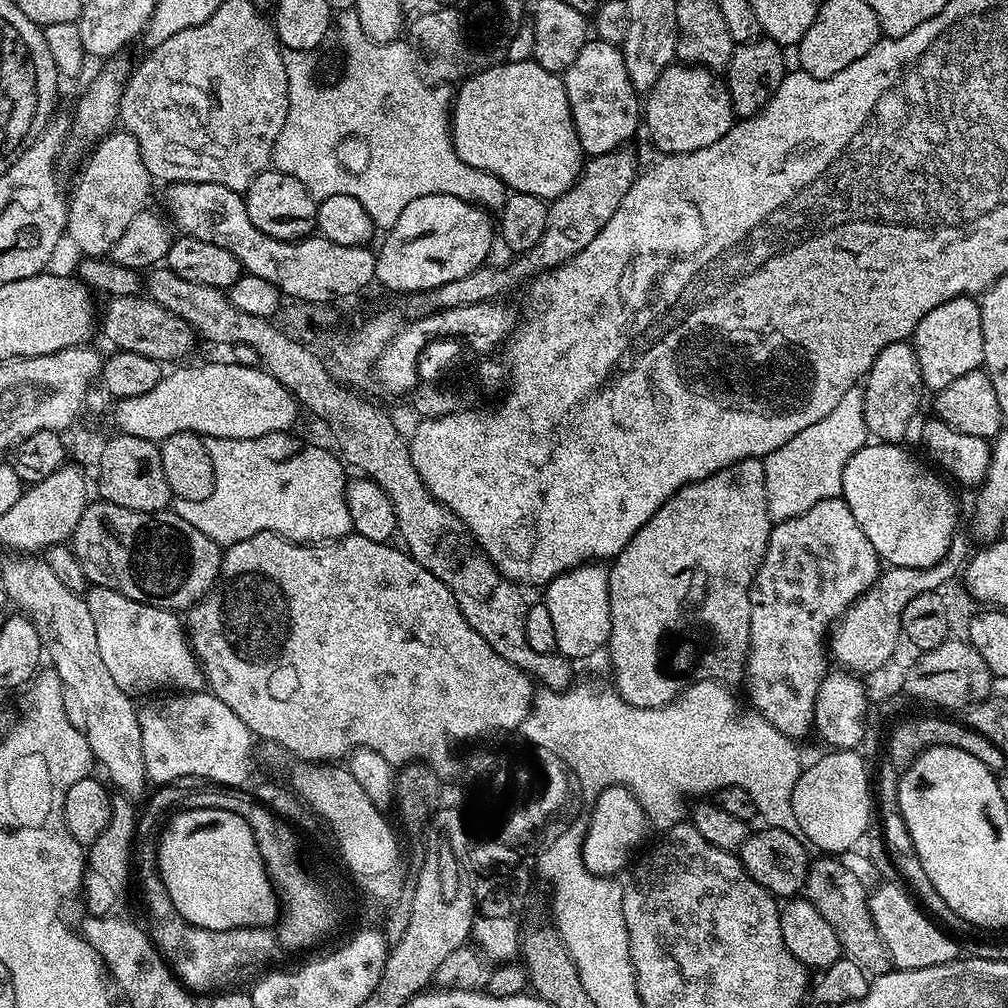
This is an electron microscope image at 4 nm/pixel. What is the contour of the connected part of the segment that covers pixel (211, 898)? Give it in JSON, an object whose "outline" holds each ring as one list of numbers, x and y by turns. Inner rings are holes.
{"outline":[[187,807,176,810,181,812,173,814,172,821,160,832,160,841,154,844,156,869,160,872,172,908,178,910,186,922,206,930,227,932,229,928,259,929,264,926,260,924,275,925,278,919,277,896,246,819,221,808]]}

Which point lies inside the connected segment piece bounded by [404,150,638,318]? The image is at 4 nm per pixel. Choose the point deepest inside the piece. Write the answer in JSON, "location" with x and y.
{"location":[573,220]}

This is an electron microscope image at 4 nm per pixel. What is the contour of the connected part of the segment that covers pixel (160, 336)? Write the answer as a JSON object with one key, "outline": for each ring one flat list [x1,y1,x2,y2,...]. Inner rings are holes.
{"outline":[[147,296,113,297,100,320,100,332,119,351,140,354,143,357,167,364,175,356,184,356,192,348,193,333,185,320,170,314]]}

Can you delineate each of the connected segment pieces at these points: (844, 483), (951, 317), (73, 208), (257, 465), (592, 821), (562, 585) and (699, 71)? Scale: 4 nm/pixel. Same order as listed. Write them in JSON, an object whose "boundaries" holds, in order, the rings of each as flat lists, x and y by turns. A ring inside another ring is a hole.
{"boundaries":[[[868,442,858,449,842,470,841,493,850,506,850,514,854,514,858,526,862,526,862,534,870,538,870,546,874,546,881,561,893,568,914,568,918,562,931,561,948,551,952,537,958,531,956,500,927,463,919,464,906,449,900,447,904,446,899,443]],[[959,296,950,302,942,302,942,306,930,310,930,314,918,322,910,343,912,355,916,357,916,368,924,379,924,388,939,390,950,386,954,378,962,378,962,374,970,374,970,370,980,368,984,363,979,303,970,296]],[[113,130,108,135,97,140,94,147,91,149,92,152,88,156,88,161,84,164,84,169,80,172,80,181,76,184,76,197,73,195,70,200,70,211,68,213,68,227,67,231,72,232,72,240,77,244,78,247,84,251,83,255,88,258,104,258,109,255,114,246,114,242,118,242,118,238,122,238,122,233,126,231,126,226,130,226,130,218,134,218,134,214,138,214,145,207,144,204,148,200,148,187,154,184,152,175,146,170,146,162,142,162,142,154,138,150,138,142,129,132,123,130]],[[286,432,260,438,208,440,208,457,214,468,214,486,202,502,176,500,174,511,202,534,217,542,245,540,259,532,273,532,293,542,331,542,352,532,350,510,346,510,345,465,335,451,327,452,316,444,299,444,295,435]],[[612,784,602,794,598,794,596,804,588,819,581,857,584,864,596,876,615,877,633,859,632,851,640,844,644,836,646,817,636,796,621,784],[632,856,632,857,631,857]],[[585,562,558,574,549,580,543,589,542,602,550,610,554,625,556,652,579,662,583,656,592,656,608,643,610,634,610,590,608,589,608,568,600,562]],[[673,62,661,70,642,104,642,120,646,128,648,124,657,153,702,150,702,146,718,142,722,134,732,129,734,117,728,85,723,79,716,80,716,76,715,71,683,62]]]}

